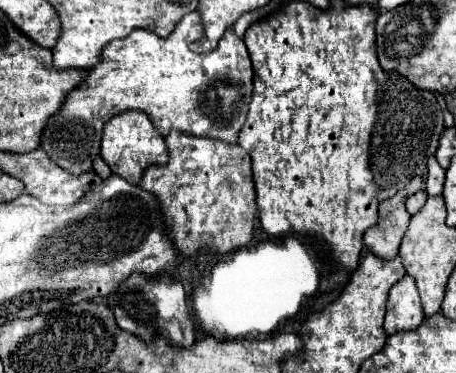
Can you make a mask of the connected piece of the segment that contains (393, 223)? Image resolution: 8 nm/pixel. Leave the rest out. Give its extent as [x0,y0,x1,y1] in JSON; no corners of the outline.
[365,177,423,259]

